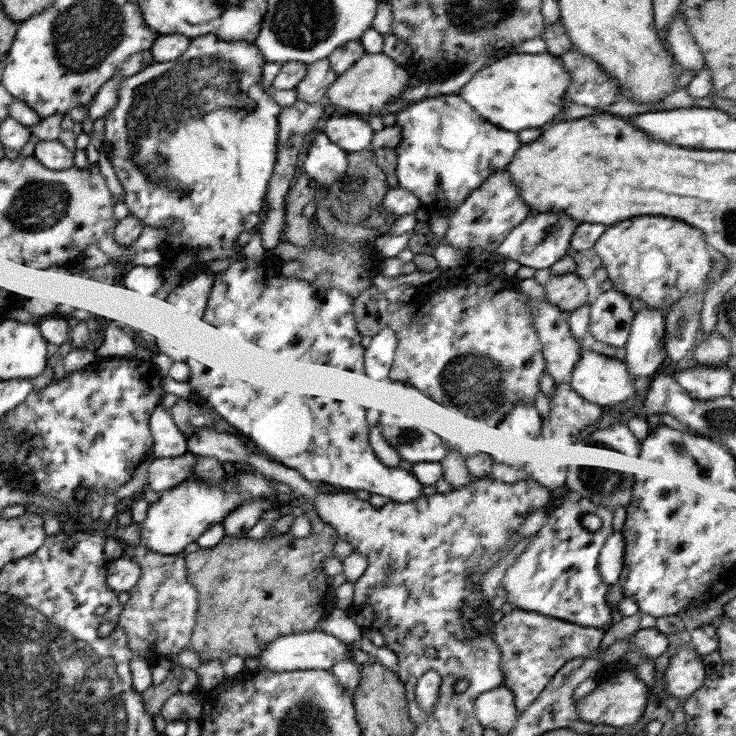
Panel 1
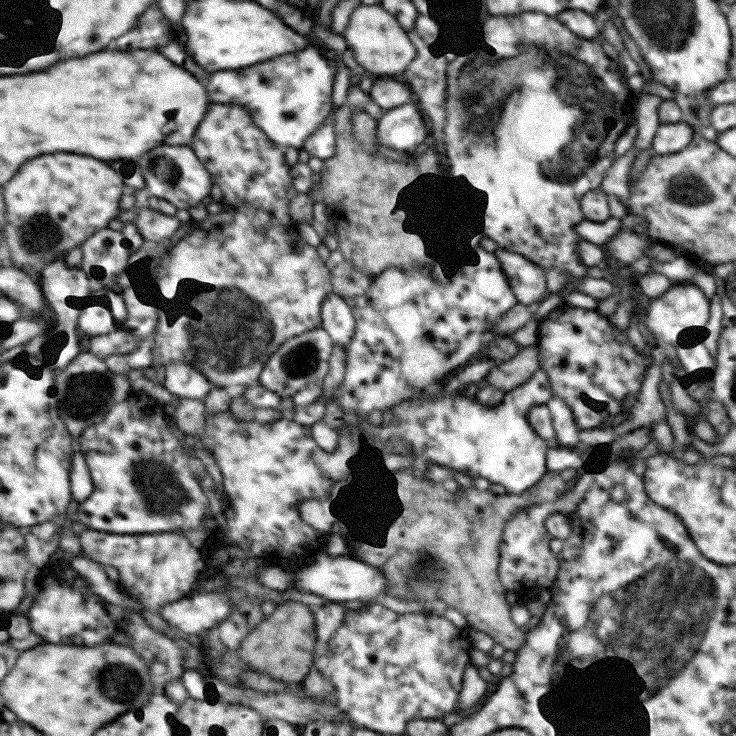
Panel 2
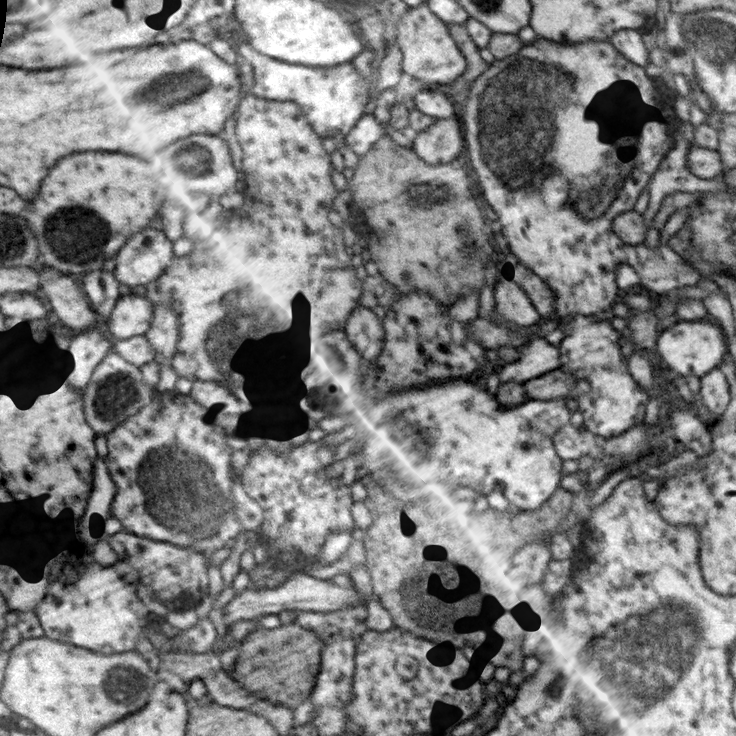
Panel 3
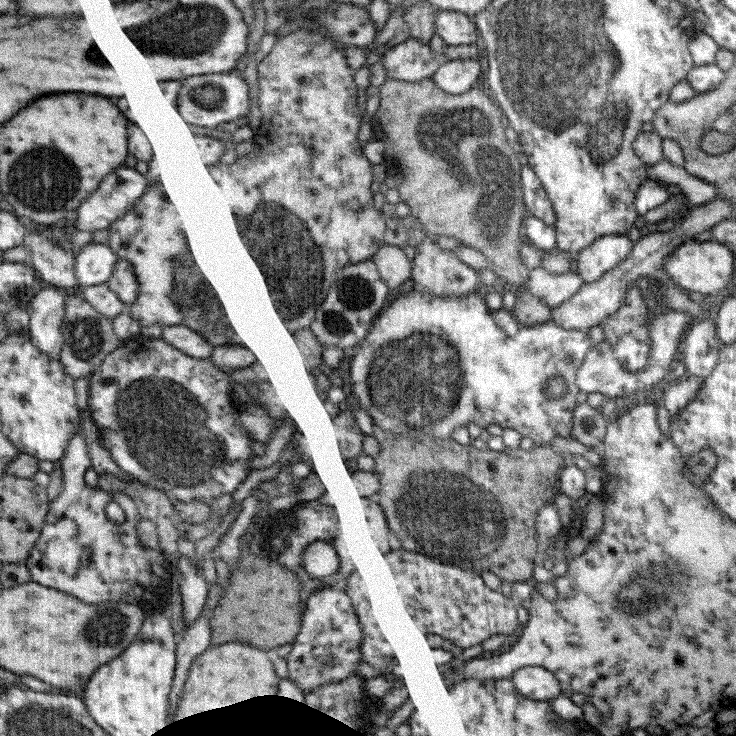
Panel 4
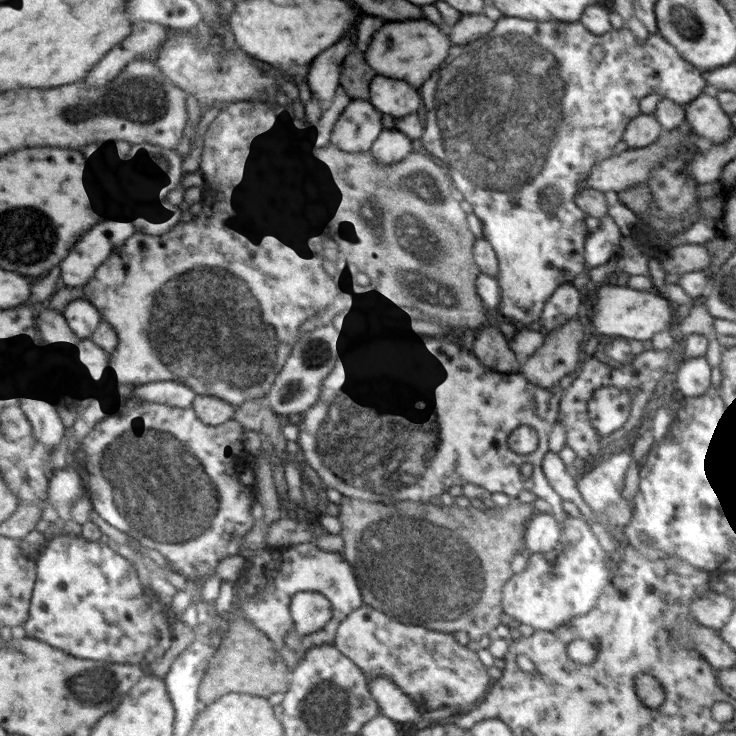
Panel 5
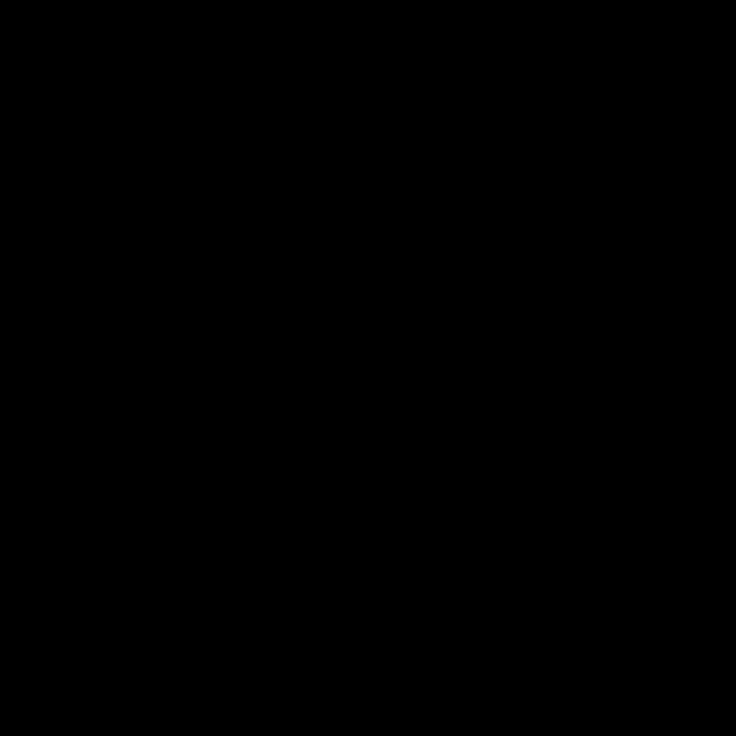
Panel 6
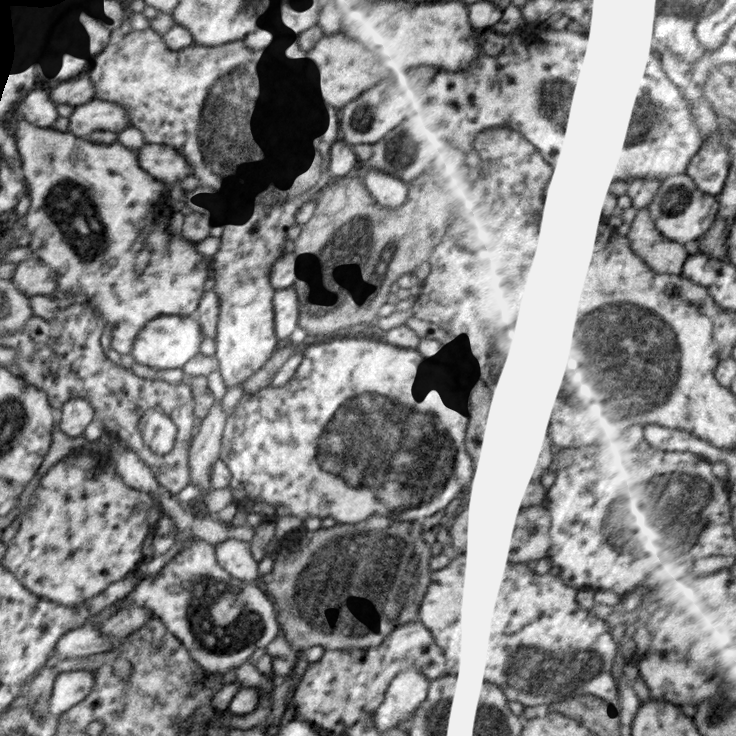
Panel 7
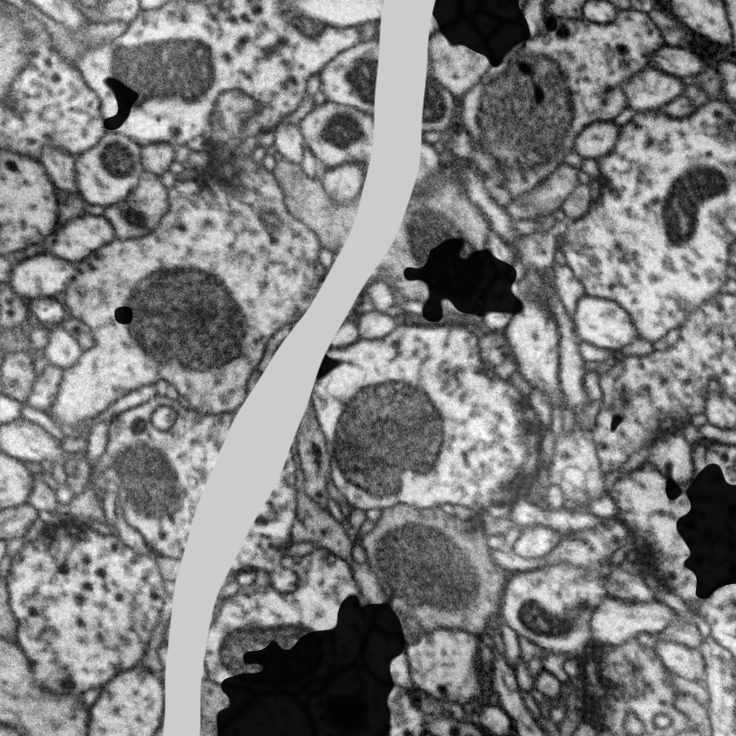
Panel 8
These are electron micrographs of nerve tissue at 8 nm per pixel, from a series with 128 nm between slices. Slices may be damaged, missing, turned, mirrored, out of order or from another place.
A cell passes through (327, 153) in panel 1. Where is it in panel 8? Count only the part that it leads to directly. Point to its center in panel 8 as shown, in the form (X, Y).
(344, 183)

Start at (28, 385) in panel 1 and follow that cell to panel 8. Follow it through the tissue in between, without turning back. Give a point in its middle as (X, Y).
(722, 413)

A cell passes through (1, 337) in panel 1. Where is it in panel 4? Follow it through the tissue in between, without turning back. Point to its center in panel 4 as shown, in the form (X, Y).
(704, 267)

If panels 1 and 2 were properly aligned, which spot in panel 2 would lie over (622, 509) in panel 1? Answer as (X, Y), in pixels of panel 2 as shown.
(74, 422)

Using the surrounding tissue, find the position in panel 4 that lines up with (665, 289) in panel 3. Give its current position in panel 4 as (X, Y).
(685, 210)

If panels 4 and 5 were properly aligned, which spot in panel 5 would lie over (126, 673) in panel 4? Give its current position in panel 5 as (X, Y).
(127, 727)

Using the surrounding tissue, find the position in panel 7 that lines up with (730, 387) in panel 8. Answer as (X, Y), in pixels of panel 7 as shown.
(63, 406)

